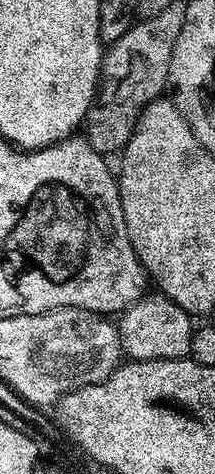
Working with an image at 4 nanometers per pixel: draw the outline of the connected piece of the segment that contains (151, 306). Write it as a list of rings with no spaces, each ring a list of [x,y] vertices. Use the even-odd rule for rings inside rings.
[[[164,294],[146,295],[120,313],[119,335],[124,355],[135,360],[180,360],[189,356],[195,331],[194,321]],[[146,299],[146,300],[145,300]],[[193,323],[193,324],[192,324]]]

